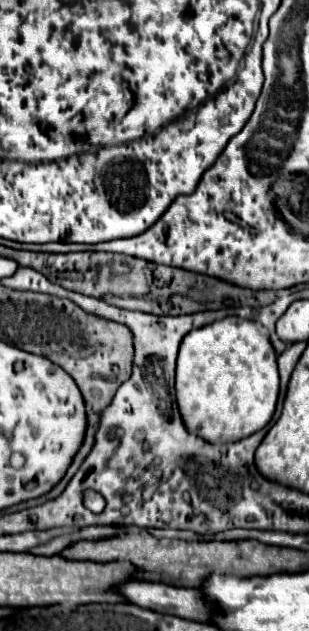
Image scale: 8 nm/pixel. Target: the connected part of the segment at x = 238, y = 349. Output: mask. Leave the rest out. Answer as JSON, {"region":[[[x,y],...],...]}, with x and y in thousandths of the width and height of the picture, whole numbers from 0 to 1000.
{"region":[[[738,501],[595,532],[570,580],[570,637],[595,678],[667,700],[770,700],[848,681],[893,650],[900,580],[841,510]]]}

